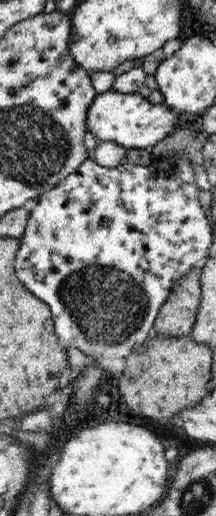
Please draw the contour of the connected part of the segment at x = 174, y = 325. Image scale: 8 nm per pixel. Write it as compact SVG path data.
M191 271L174 286L173 293L157 315L153 331L172 337L190 335L196 325L200 305L200 271Z

